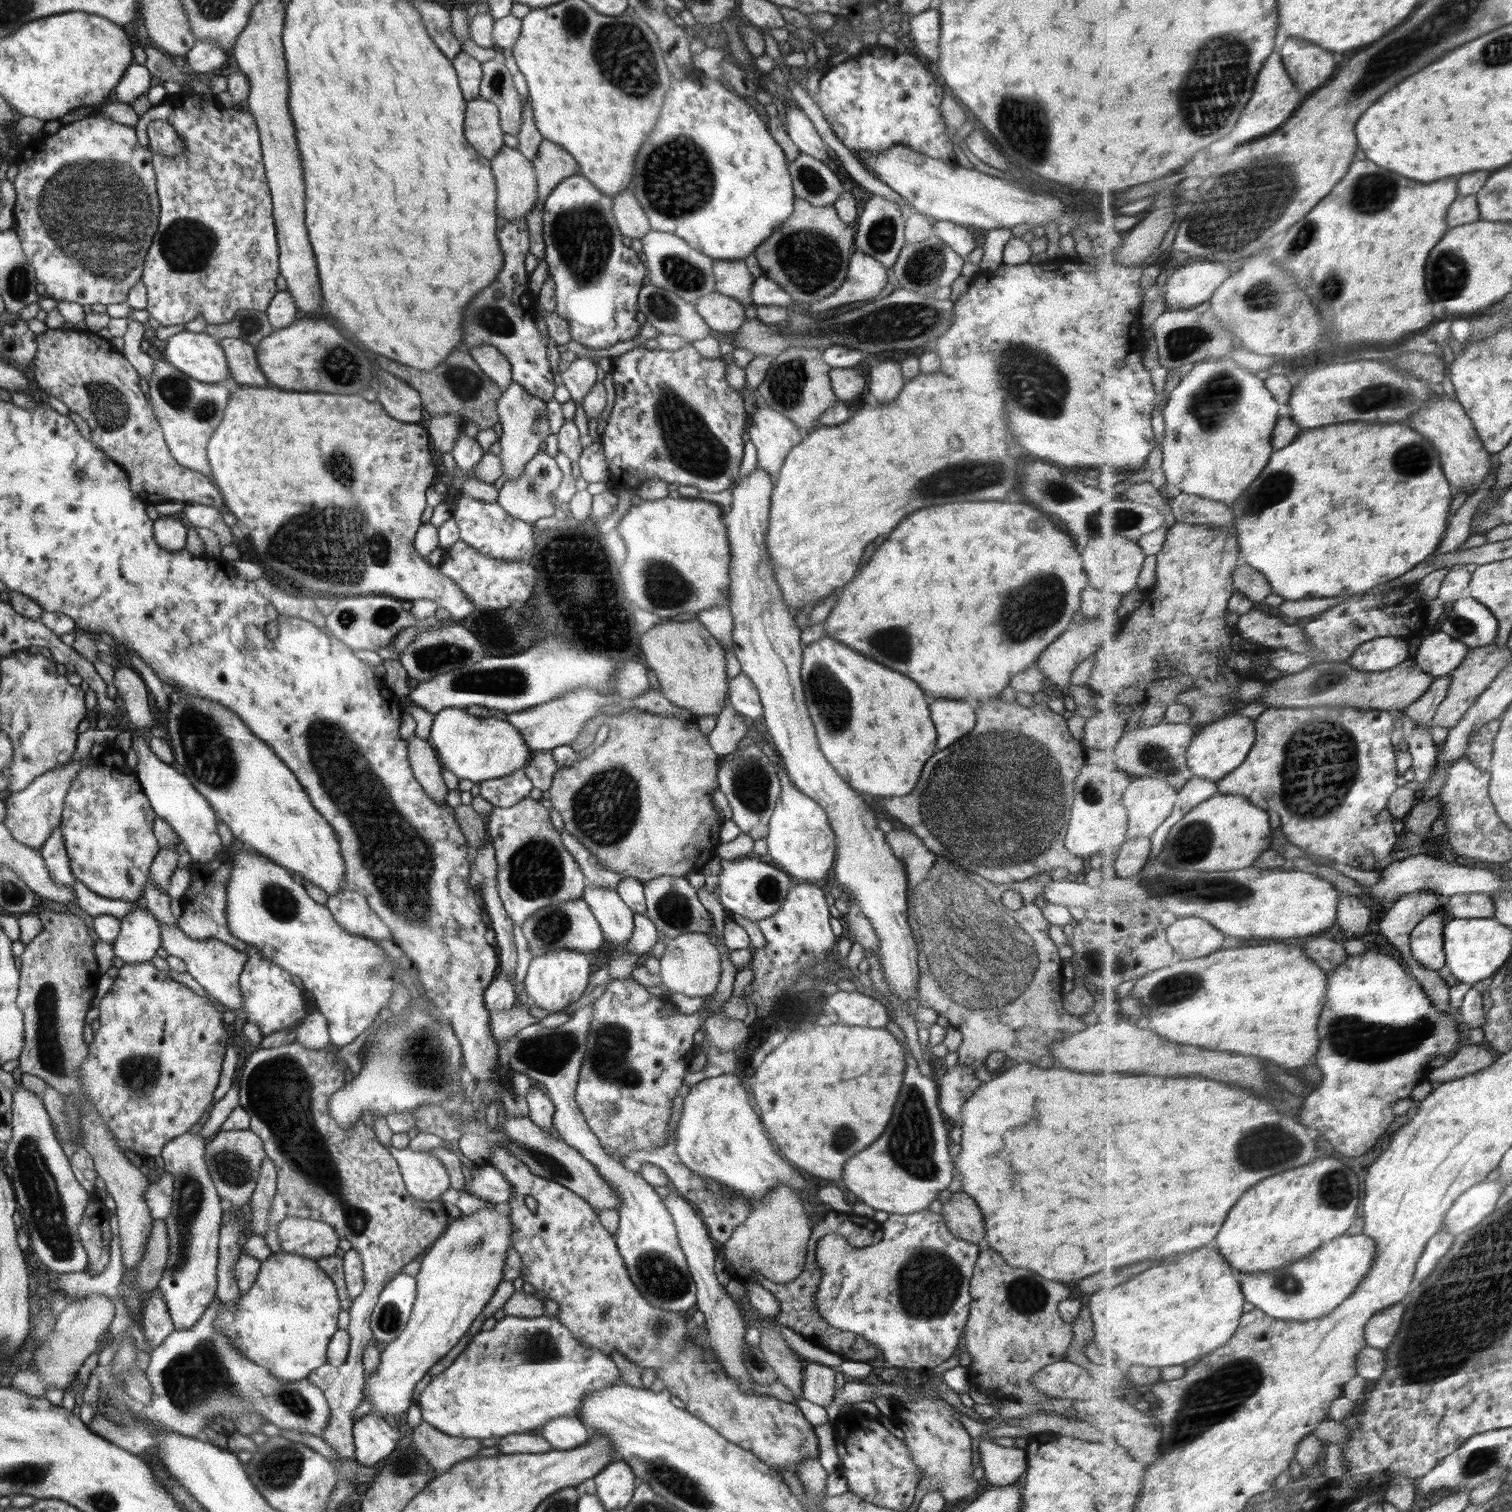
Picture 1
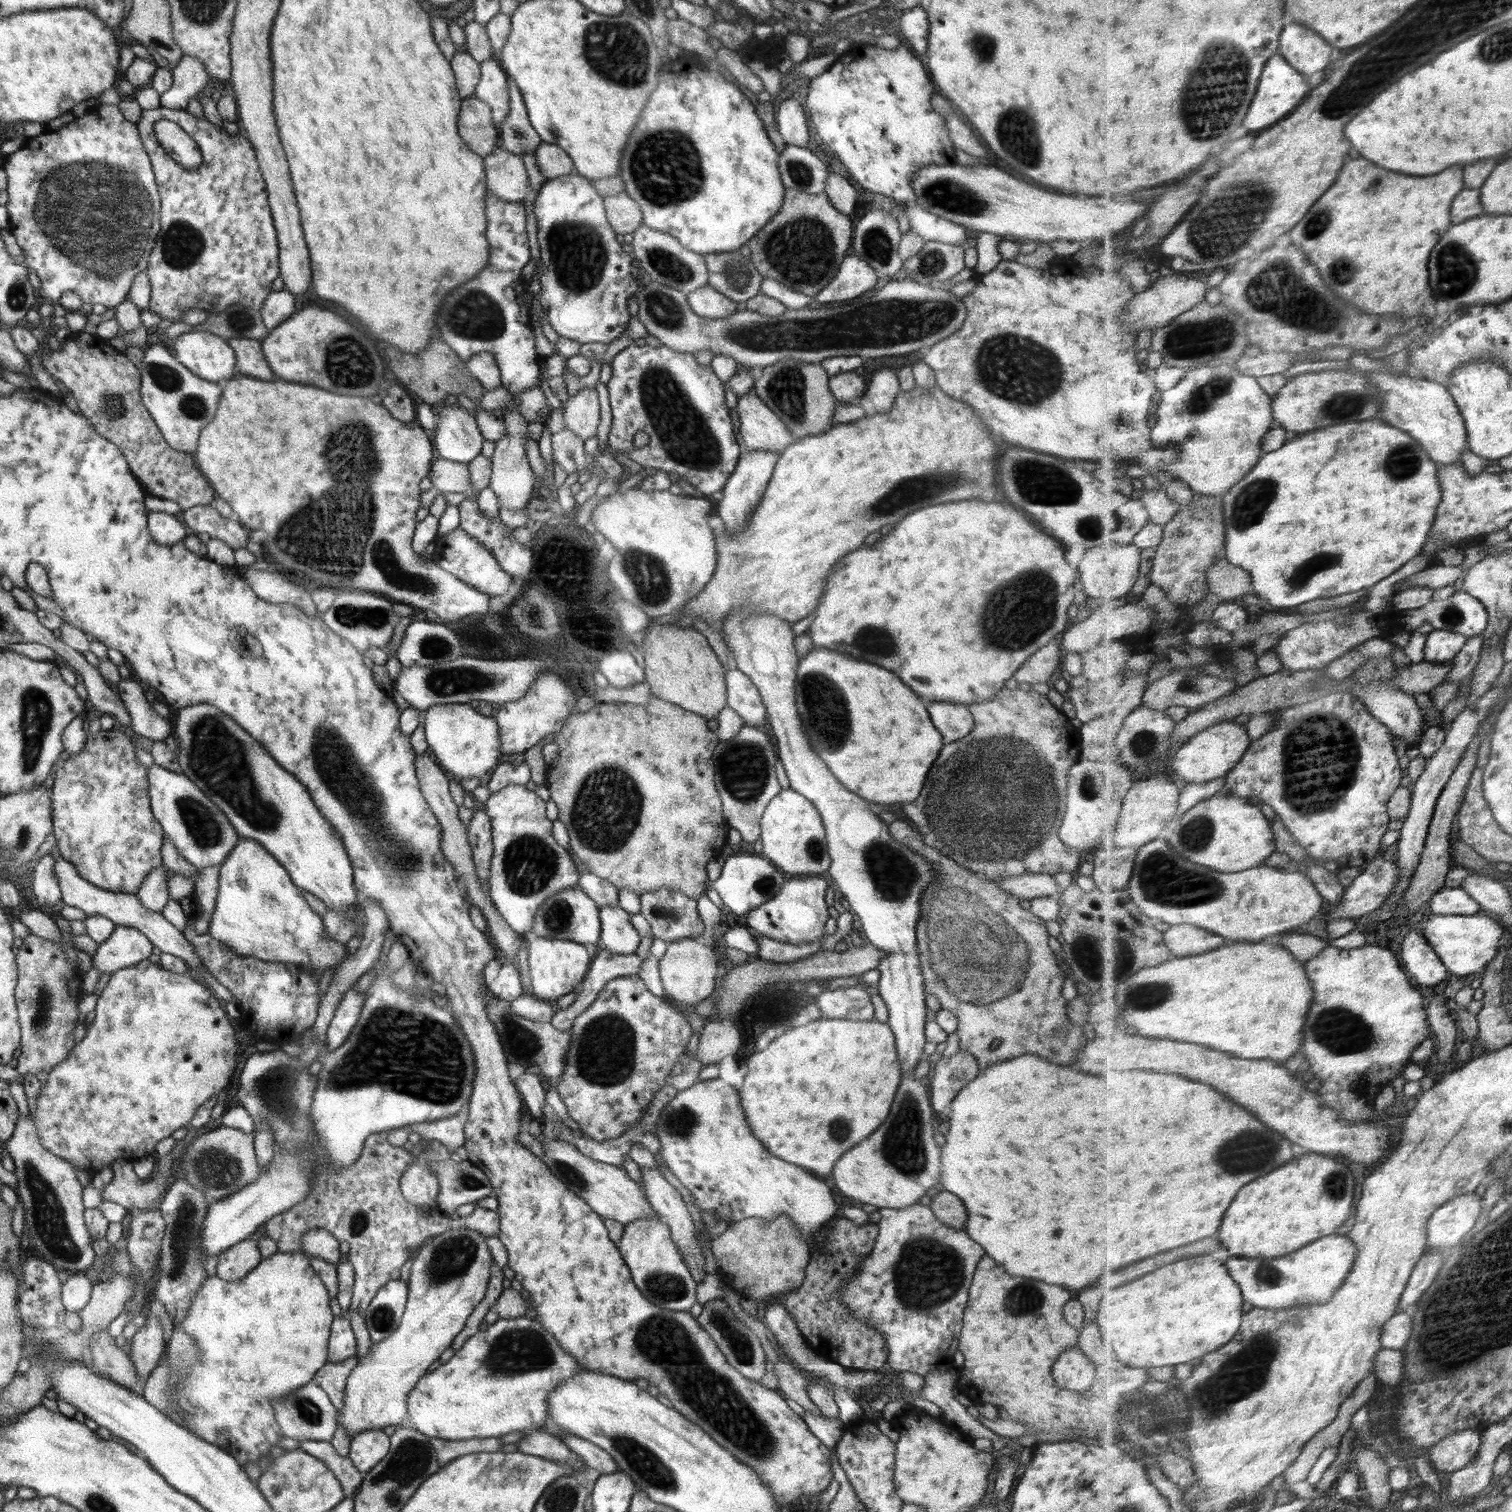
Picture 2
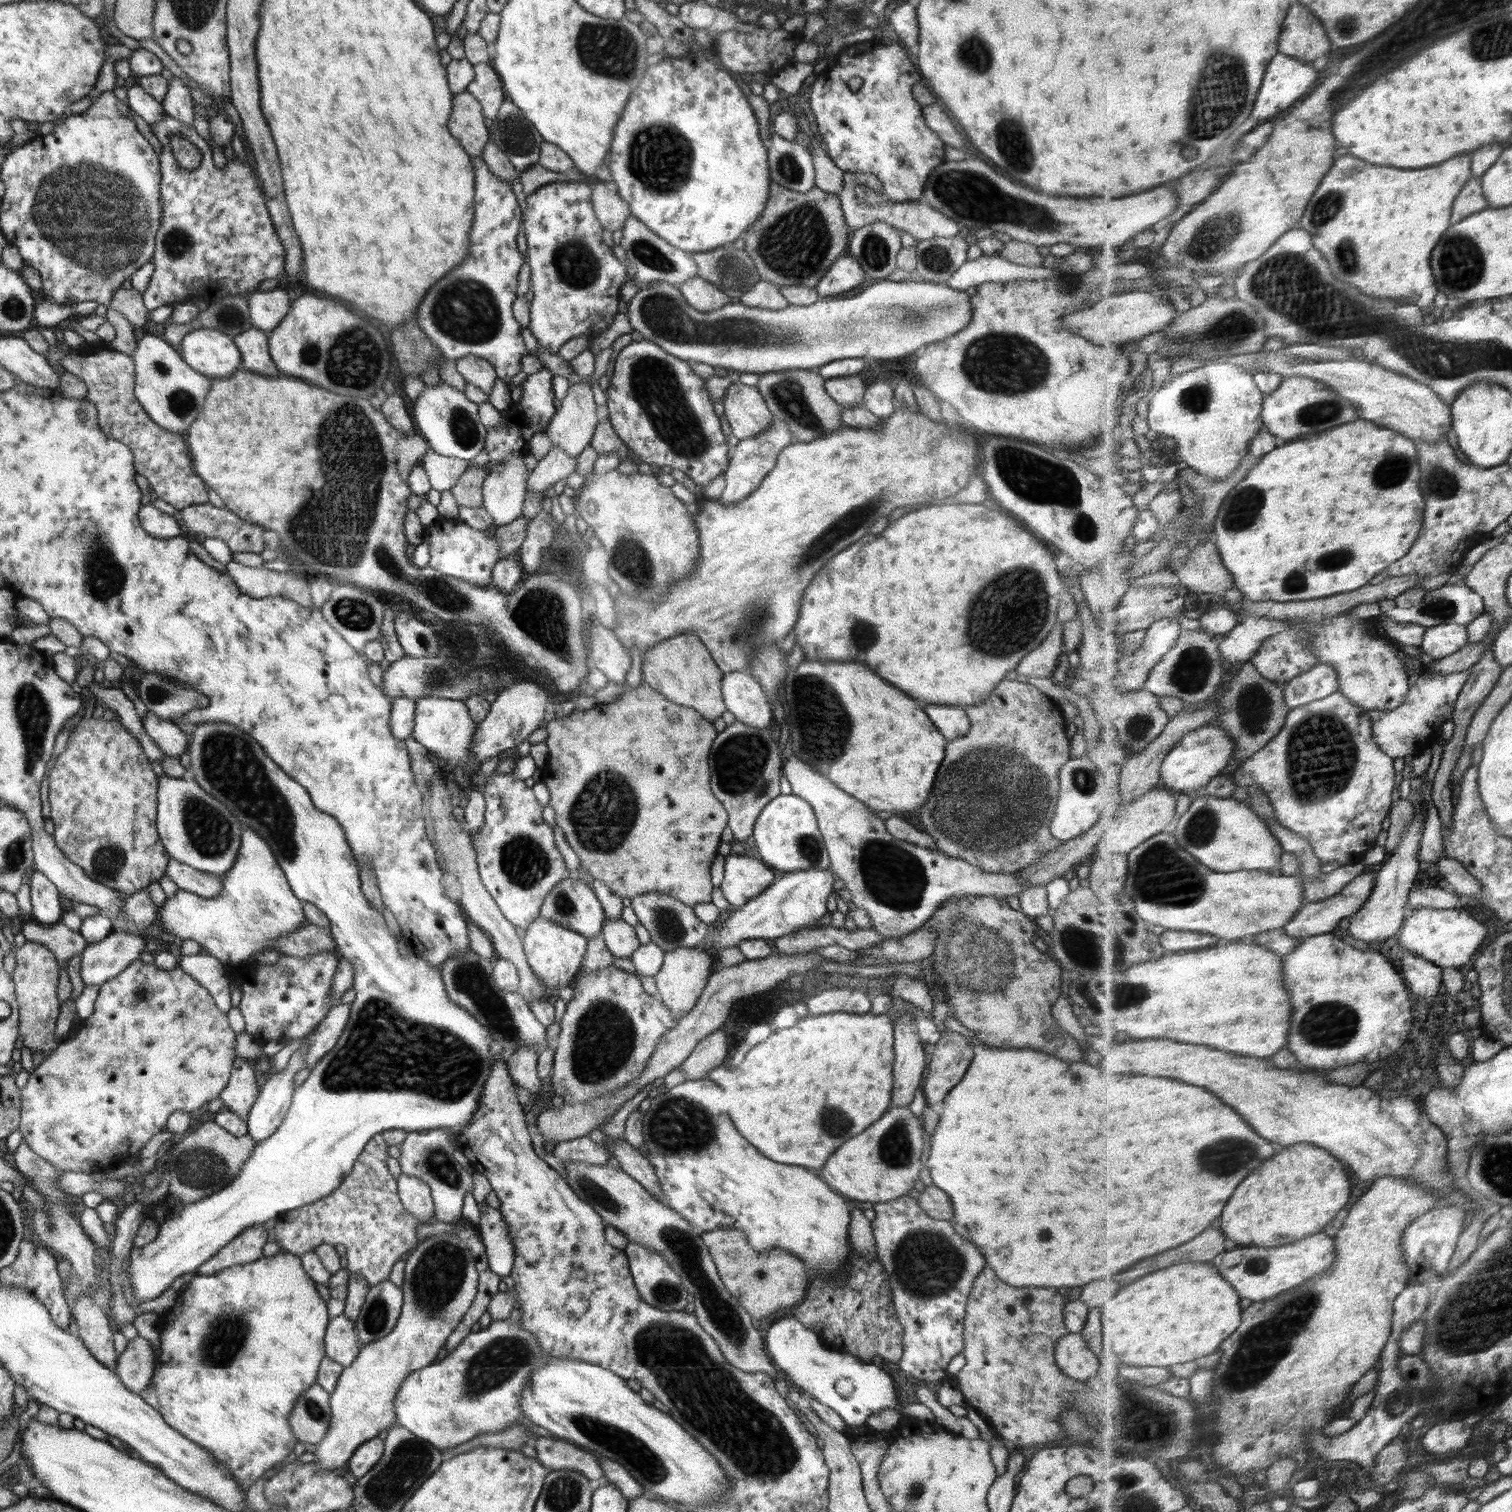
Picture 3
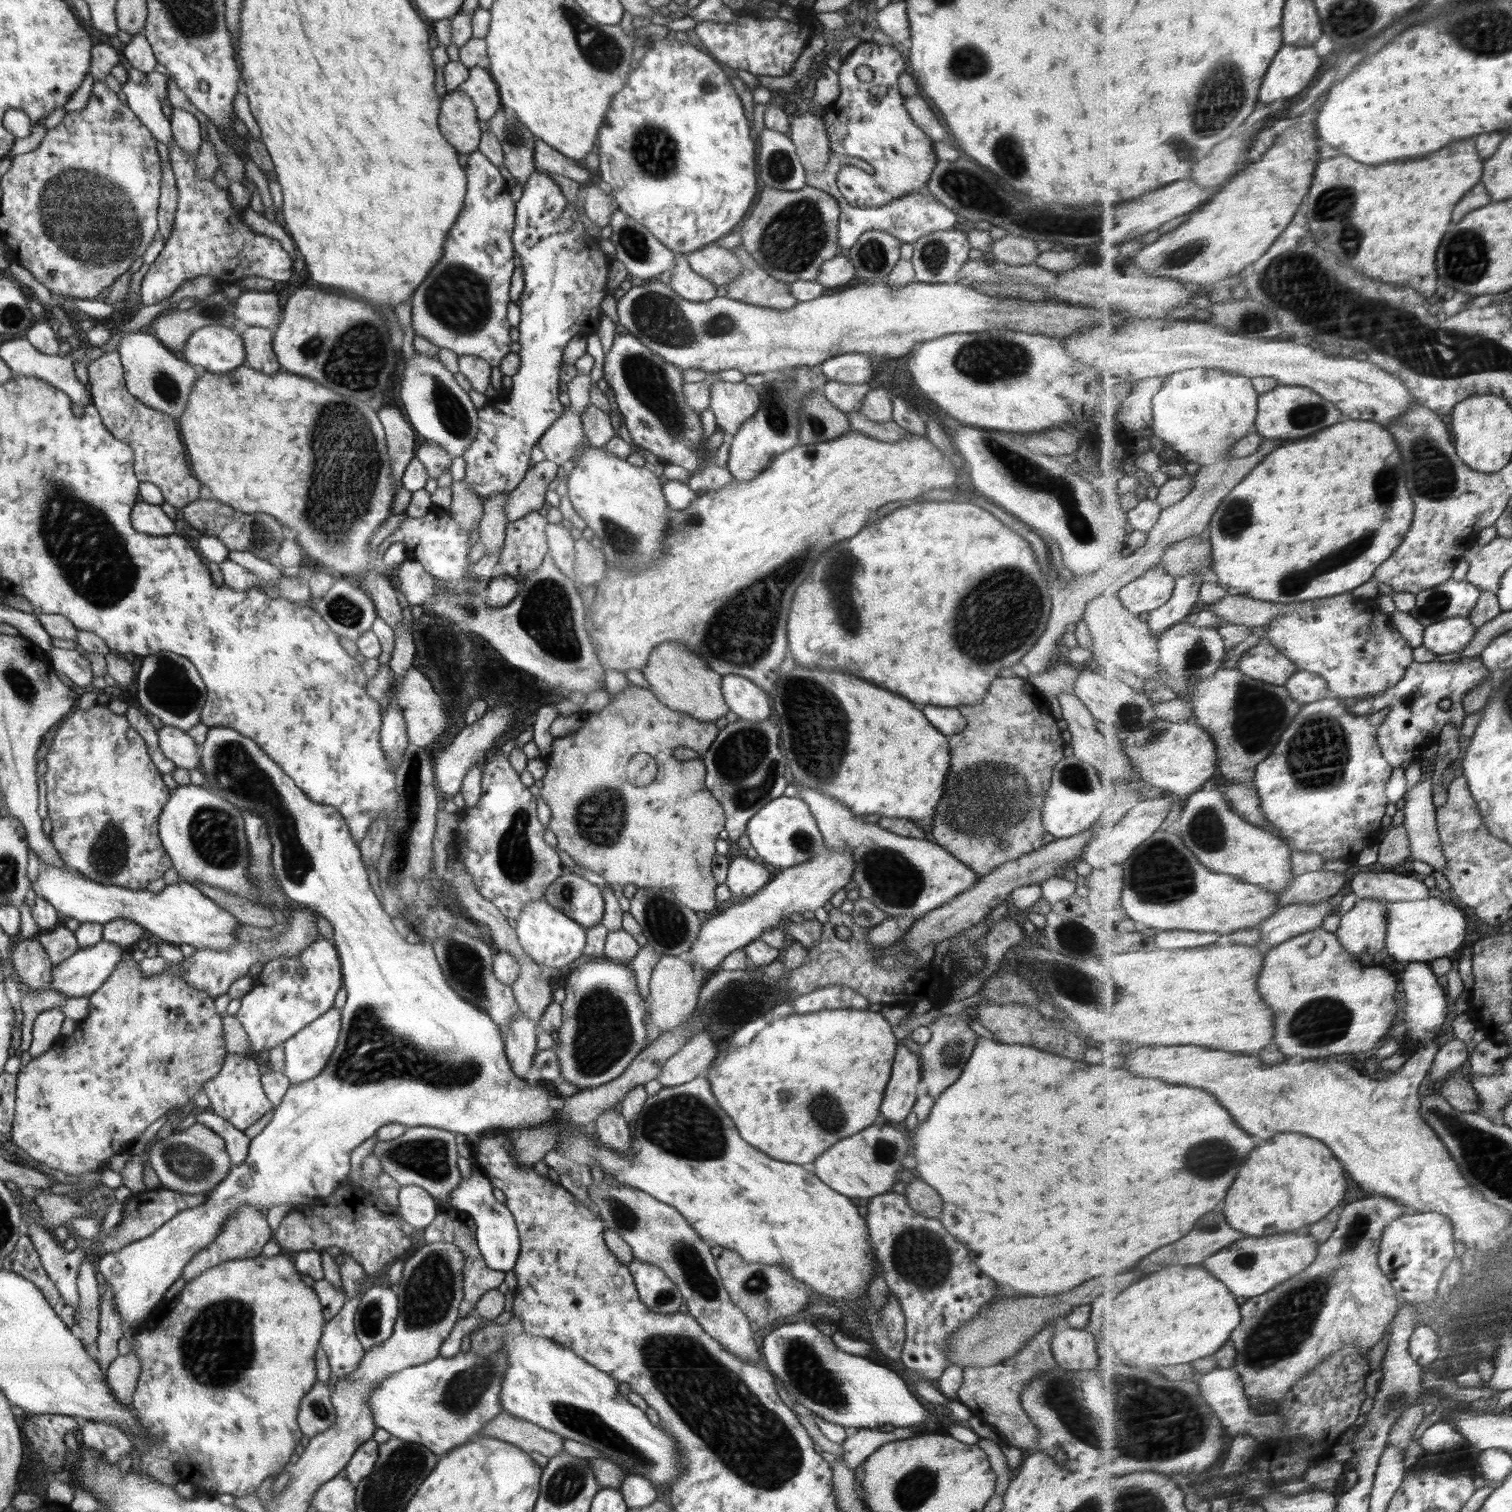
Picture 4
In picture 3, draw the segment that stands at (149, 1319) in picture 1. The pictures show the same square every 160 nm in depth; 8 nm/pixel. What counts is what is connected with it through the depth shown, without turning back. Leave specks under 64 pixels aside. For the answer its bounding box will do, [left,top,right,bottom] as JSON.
[114,1335,155,1394]

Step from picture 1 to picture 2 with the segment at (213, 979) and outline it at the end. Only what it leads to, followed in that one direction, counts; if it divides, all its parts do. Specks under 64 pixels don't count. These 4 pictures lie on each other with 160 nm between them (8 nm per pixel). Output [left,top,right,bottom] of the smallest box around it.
[52,850,205,974]

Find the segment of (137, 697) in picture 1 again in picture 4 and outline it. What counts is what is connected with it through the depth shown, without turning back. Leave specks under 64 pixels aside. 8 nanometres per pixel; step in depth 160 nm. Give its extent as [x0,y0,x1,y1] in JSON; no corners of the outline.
[157,725,200,771]

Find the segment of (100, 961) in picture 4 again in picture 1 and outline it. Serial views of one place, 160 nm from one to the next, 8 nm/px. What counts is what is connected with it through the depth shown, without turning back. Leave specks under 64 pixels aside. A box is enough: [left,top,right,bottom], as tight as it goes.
[112,906,162,964]

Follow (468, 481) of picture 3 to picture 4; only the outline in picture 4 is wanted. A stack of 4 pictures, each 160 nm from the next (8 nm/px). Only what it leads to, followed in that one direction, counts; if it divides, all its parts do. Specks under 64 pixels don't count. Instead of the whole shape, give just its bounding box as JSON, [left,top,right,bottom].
[449,479,483,534]

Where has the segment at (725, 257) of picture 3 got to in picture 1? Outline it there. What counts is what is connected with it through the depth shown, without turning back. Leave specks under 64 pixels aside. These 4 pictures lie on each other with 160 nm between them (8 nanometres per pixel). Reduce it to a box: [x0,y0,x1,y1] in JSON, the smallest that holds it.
[713,259,754,305]

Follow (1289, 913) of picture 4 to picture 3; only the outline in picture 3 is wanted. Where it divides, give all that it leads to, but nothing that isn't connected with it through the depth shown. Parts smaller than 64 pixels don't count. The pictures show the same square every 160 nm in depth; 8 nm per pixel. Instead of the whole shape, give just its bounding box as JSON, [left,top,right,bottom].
[1284,871,1377,939]

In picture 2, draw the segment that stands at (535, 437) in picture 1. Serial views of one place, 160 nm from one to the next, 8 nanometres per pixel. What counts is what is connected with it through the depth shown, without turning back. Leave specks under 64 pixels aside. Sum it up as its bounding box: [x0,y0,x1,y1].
[476,385,536,511]

